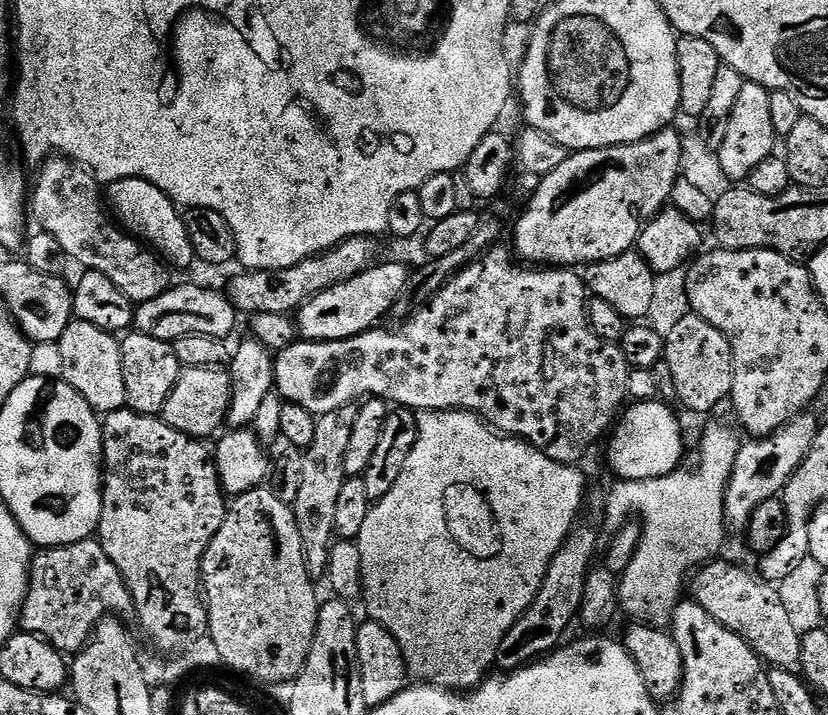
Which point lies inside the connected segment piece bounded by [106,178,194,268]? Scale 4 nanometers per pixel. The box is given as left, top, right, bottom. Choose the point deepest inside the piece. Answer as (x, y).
(145, 212)

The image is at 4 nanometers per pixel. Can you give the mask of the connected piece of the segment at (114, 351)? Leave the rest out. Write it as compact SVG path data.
M76 320L66 326L58 341L60 360L64 363L63 379L97 414L116 412L127 405L126 382L122 374L120 340L111 332L104 332L85 320Z

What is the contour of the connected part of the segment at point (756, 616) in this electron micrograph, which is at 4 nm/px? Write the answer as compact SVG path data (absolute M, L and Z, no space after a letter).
M705 563L691 577L691 599L695 600L698 606L702 606L712 618L722 622L726 630L741 636L756 651L761 661L774 668L785 668L799 673L803 650L802 635L794 630L779 591L773 585L761 580L759 575L752 573L751 576L744 568L716 563Z

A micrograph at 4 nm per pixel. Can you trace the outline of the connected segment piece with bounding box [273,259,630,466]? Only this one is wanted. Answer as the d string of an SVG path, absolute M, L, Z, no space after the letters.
M483 260L479 261L479 264L481 263L480 272L482 275L488 276L489 282L496 287L490 289L489 292L464 292L463 275L457 274L431 300L427 301L426 306L421 307L424 309L413 320L406 321L401 328L396 328L393 332L387 332L384 326L377 326L370 329L369 332L363 332L349 340L301 339L279 351L273 363L273 381L281 397L287 403L297 404L303 412L309 412L317 418L338 414L342 409L363 401L365 397L379 398L385 402L391 401L393 405L413 410L440 412L464 409L467 412L475 413L496 432L506 437L519 438L531 444L539 452L547 454L554 462L573 466L579 465L581 463L579 460L587 454L588 447L604 431L607 433L613 427L618 413L625 407L626 401L629 399L628 374L630 367L627 358L624 357L620 346L612 342L602 341L598 338L598 334L594 334L588 321L590 292L586 287L585 277L581 273L580 276L576 273L579 271L568 266L552 266L547 270L541 270L536 266L508 268L508 264L504 260Z

